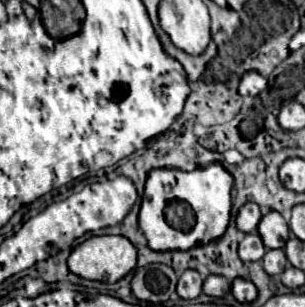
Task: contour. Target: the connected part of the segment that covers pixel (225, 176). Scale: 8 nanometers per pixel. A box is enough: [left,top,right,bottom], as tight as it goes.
[139,161,231,251]

